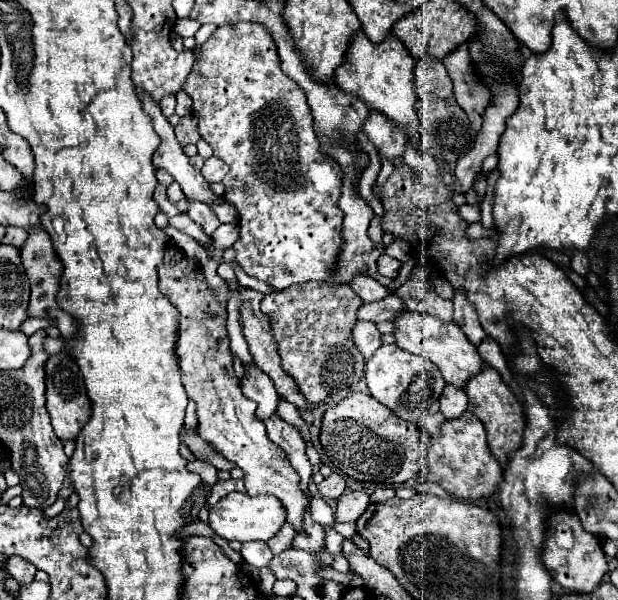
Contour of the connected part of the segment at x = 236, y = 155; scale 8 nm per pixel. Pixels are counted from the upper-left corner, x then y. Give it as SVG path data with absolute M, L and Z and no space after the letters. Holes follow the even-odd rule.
M239 21L237 25L221 25L217 27L217 31L199 47L199 57L197 61L193 63L193 69L185 81L185 87L181 87L191 99L193 99L193 115L197 117L197 125L199 125L199 133L201 137L213 147L213 153L223 159L227 165L229 165L229 173L225 175L223 183L227 187L225 191L225 201L231 203L235 207L237 203L237 211L239 211L239 241L233 245L235 253L237 253L237 263L241 265L241 269L259 279L259 281L265 281L269 283L271 287L275 287L277 291L285 289L285 287L291 287L295 283L303 283L303 281L325 281L325 283L333 283L333 265L341 253L341 245L343 245L343 237L341 237L341 225L343 225L343 213L341 209L337 207L337 201L339 201L339 193L341 193L341 175L339 175L339 165L337 161L329 159L329 157L321 157L319 153L319 141L317 141L317 135L313 133L313 117L311 117L311 109L307 105L307 99L305 99L305 93L303 89L291 79L287 77L283 71L281 71L281 61L279 61L279 55L277 55L277 47L275 47L275 41L273 37L267 33L267 29L263 25L257 25L257 23L251 23L251 21ZM297 163L303 163L303 169L301 169L301 175L297 171Z

